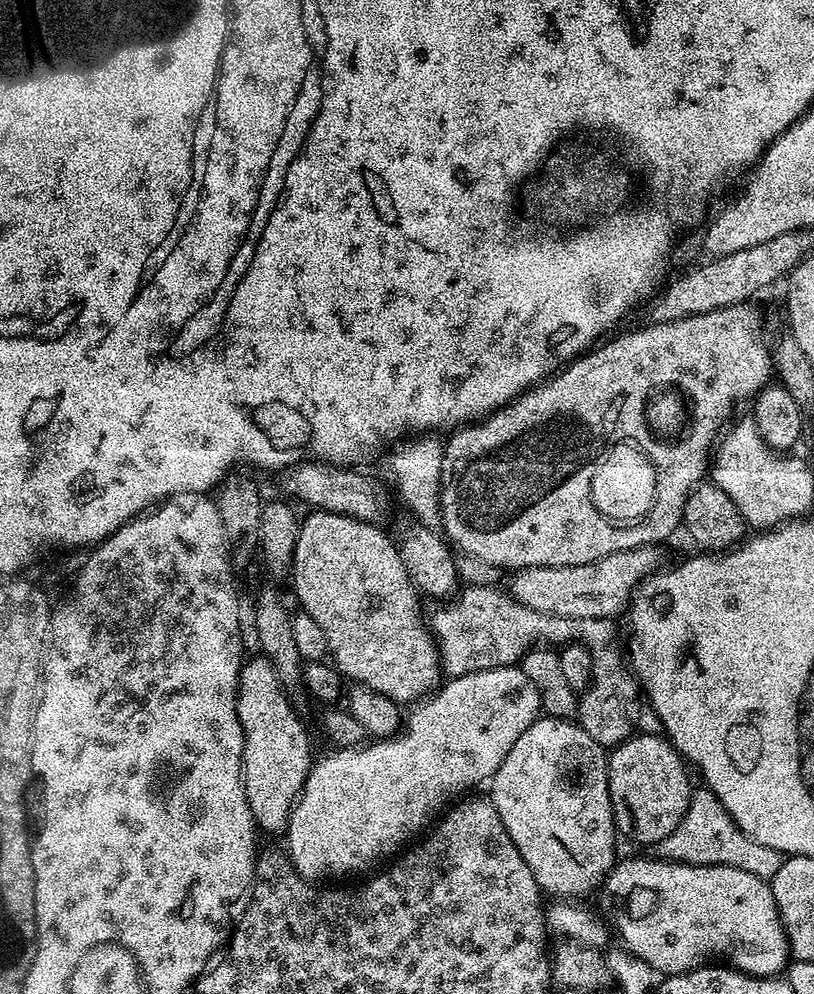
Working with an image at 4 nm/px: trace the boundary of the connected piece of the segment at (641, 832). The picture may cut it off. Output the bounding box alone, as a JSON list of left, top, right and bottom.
[608,734,694,844]

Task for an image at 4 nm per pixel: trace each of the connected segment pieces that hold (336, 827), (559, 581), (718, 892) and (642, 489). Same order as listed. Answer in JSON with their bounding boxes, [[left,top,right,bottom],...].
[[286,666,542,882],[510,544,661,620],[602,856,790,976],[592,444,656,522]]

